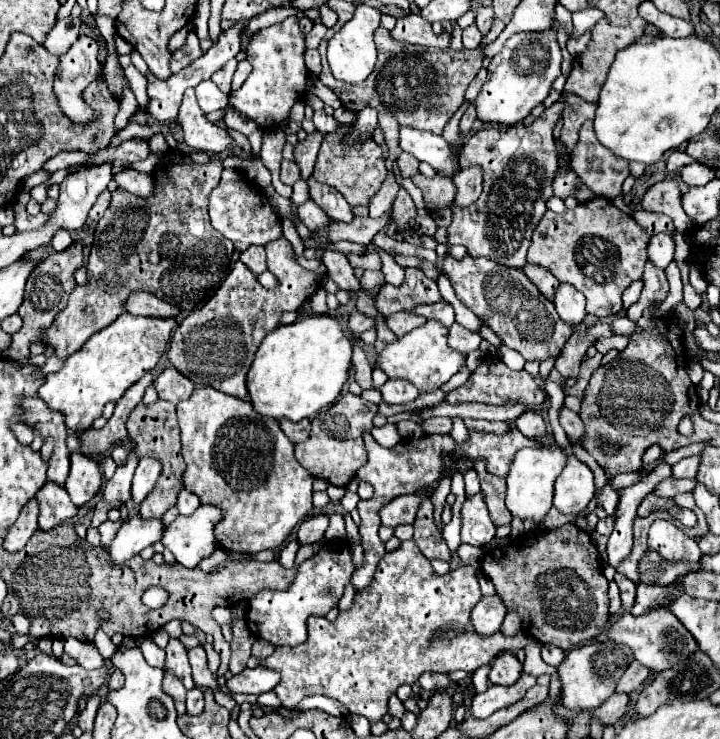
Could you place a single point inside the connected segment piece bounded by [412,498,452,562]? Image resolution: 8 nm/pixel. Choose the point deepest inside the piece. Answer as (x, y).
(426, 534)

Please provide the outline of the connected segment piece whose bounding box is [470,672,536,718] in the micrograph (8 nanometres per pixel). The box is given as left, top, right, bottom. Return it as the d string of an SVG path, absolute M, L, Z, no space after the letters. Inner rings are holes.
M522 674L518 678L518 682L514 682L512 686L502 686L502 684L488 684L488 690L482 694L476 694L472 698L470 704L470 712L476 718L488 718L490 714L494 714L500 708L508 708L512 704L516 704L520 698L524 698L526 690L532 688L536 684L536 678L530 674Z

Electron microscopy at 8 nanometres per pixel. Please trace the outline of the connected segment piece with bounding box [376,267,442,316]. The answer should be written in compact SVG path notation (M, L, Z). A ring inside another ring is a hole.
M407 267L402 286L382 286L376 298L376 308L390 316L394 312L414 310L418 304L432 304L440 302L442 296L438 292L436 280L428 278L422 270Z

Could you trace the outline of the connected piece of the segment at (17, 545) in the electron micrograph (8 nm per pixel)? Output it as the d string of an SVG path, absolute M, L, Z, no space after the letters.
M30 500L22 506L18 520L10 526L2 548L8 552L18 552L24 548L28 538L38 530L38 504L36 500Z

